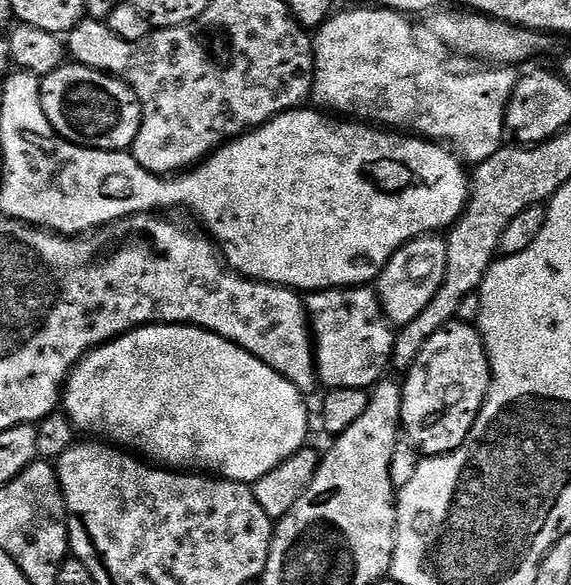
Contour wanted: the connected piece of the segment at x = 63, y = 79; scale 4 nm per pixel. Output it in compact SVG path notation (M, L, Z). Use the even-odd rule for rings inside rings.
M59 64L40 81L42 106L54 130L68 143L79 145L84 149L99 149L100 152L109 153L129 150L142 126L142 104L138 101L138 96L125 80L99 73L97 69L89 69L87 65L69 64Z

